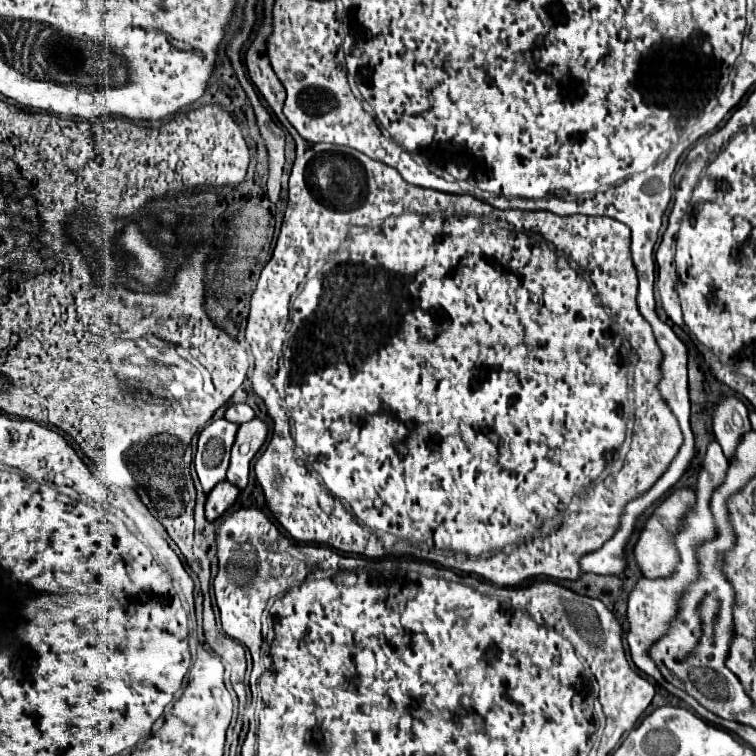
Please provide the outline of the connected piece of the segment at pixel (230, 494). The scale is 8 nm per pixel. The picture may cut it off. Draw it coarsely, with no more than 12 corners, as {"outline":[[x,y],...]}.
{"outline":[[222,481],[210,491],[206,519],[220,519],[236,503],[238,489]]}

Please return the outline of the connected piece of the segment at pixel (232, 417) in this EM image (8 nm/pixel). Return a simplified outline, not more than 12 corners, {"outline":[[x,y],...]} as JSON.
{"outline":[[246,403],[226,409],[228,421],[242,425],[254,419],[252,407]]}

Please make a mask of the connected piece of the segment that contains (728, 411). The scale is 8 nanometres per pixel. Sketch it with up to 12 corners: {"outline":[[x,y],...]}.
{"outline":[[738,397],[720,399],[714,435],[734,461],[742,433],[752,429]]}

